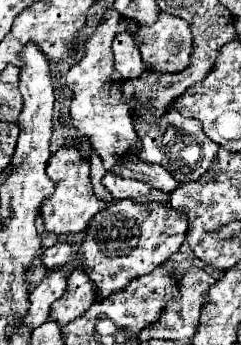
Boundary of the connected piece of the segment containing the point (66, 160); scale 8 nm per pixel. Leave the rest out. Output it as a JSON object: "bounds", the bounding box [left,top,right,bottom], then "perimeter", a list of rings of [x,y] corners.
{"bounds":[42,148,108,234],"perimeter":[[[60,148],[54,152],[48,160],[48,178],[54,182],[54,196],[42,204],[42,218],[44,218],[44,230],[50,234],[78,234],[82,232],[92,216],[106,208],[108,204],[94,196],[92,184],[90,184],[90,162],[80,156],[76,148]]]}

